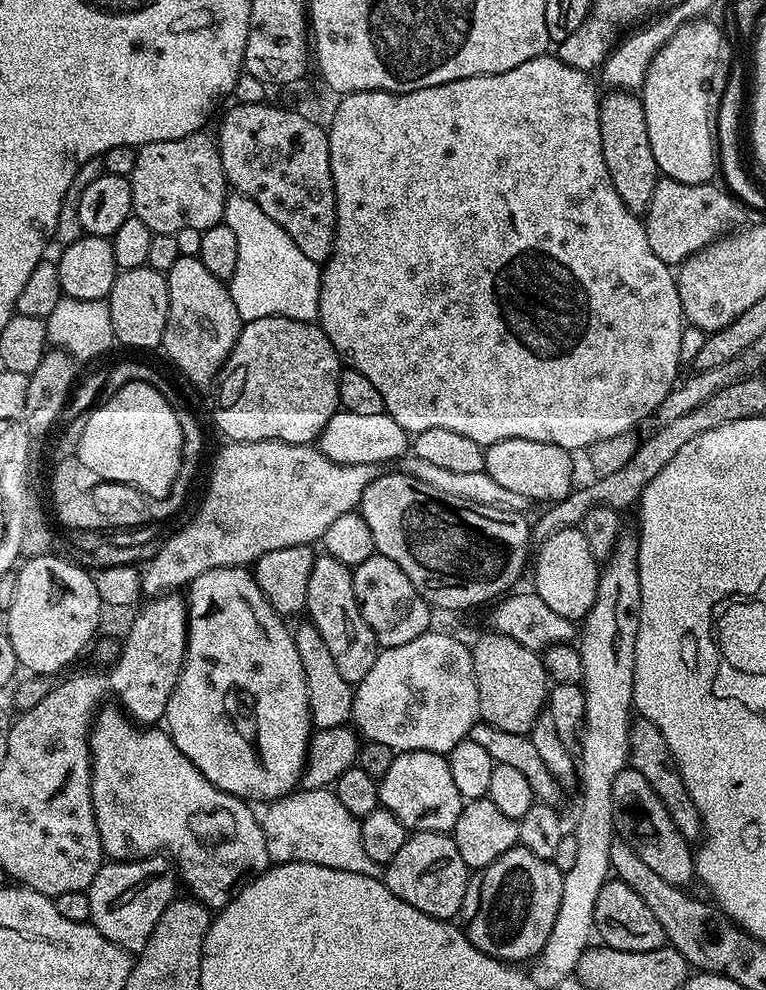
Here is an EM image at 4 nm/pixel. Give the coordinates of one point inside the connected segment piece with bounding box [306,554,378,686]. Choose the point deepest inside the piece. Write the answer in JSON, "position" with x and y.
{"position":[332,607]}

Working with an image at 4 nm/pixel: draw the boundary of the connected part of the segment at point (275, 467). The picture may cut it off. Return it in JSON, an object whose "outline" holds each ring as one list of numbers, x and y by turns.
{"outline":[[237,440,225,443,223,446,225,448,212,460,212,473,208,476,208,489,204,492,204,501,201,502,196,517,185,528,178,529,164,545,161,543,157,547,154,558,143,565,140,573,140,584,141,593,145,597,151,598,175,593,177,590,191,584,194,578,198,578,198,574,206,574,206,570,255,565,256,560,262,558,262,554,270,554,270,550,282,550,286,546,298,546,299,544,315,545,337,518,342,518,342,514,359,509,360,499,366,490,366,486,370,486,370,482,374,482,374,478,378,478,382,474,382,468,379,464,339,464,338,462,330,462,330,458,326,458,326,454,322,454,319,447,312,444,291,444,281,440,259,440,258,442]]}

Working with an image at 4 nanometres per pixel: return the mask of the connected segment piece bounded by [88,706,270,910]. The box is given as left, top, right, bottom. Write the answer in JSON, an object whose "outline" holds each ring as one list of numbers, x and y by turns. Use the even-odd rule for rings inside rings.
{"outline":[[103,707,97,711,92,722,92,733,88,735,88,748,92,752,92,805,94,806,94,818,98,826,98,834,102,838,104,855,109,861,113,860,144,860,148,856,160,853,169,857,178,873,179,879,189,888,191,895,209,910,219,910,229,904,236,897,238,889,251,876,260,876,270,867,268,851,266,850,266,838,260,825,260,820,251,812,249,801,239,800,234,794,226,794,226,790,218,790,200,771,174,746,171,736,160,726,137,726,119,707]]}

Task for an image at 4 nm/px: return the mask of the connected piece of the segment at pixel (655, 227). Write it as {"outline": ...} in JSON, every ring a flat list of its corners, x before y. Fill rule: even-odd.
{"outline":[[662,178,654,186,654,194,650,197,650,206,642,214,642,219,646,238,650,241,650,250,654,250,654,254,658,254,658,258,662,258,662,262,666,262,670,266,679,266,684,261,689,260,698,250,707,248,720,237,745,223,745,209,742,207,741,201,725,191,723,187,720,187,721,189,715,188,714,185,715,183,712,182,687,184,686,182]]}

